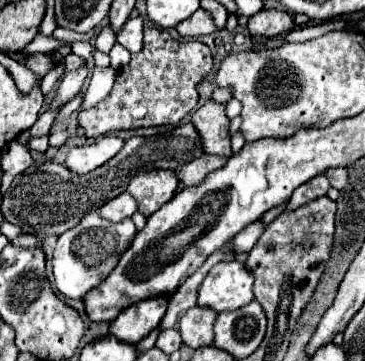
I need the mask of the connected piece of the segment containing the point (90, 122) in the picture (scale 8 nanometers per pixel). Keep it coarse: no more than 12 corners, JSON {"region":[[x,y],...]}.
{"region":[[145,28],[113,92],[79,112],[85,136],[177,124],[209,48]]}

